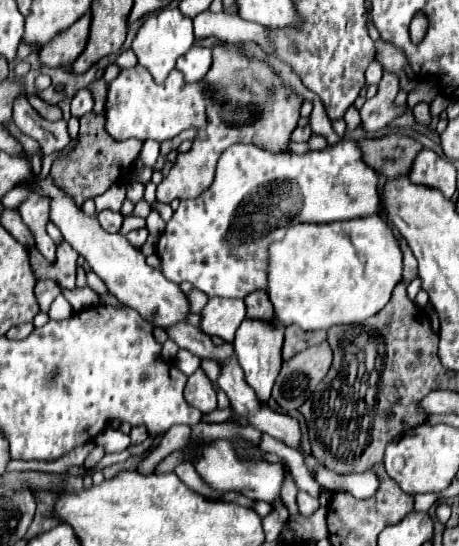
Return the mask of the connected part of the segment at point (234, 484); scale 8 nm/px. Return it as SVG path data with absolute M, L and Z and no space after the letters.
M225 439L201 445L201 449L195 457L195 469L201 475L201 479L217 491L241 491L243 495L247 495L251 499L267 501L267 503L273 503L273 501L281 499L281 487L287 479L283 463L267 463L267 461L247 463L247 461L239 461L233 447L231 447L231 443L225 441Z

